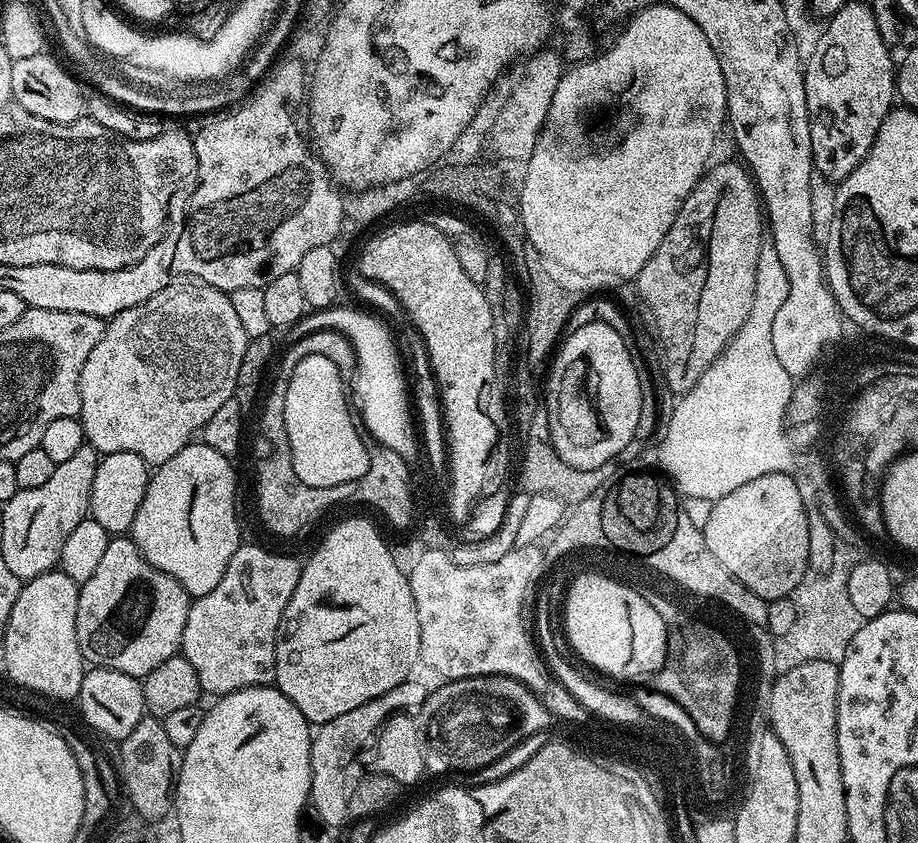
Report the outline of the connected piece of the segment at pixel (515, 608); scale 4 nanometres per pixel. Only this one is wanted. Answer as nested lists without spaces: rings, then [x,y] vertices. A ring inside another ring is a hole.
[[[539,543],[517,546],[510,550],[510,554],[498,558],[498,562],[486,562],[482,566],[458,566],[447,551],[429,548],[422,552],[407,577],[414,594],[414,606],[418,610],[423,667],[437,672],[441,676],[439,679],[444,682],[482,675],[509,676],[522,684],[549,679],[550,671],[545,657],[533,633],[528,633],[524,625],[524,607],[533,603],[538,592],[536,583],[544,572],[544,552],[540,547]]]

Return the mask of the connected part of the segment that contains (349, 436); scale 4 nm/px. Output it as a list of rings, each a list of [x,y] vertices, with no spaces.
[[[309,352],[298,362],[294,374],[286,388],[286,434],[290,438],[290,454],[294,458],[294,474],[306,482],[306,486],[338,486],[342,482],[357,482],[366,474],[368,454],[361,438],[358,438],[354,422],[353,409],[348,409],[348,400],[344,397],[346,385],[338,366],[322,354]]]

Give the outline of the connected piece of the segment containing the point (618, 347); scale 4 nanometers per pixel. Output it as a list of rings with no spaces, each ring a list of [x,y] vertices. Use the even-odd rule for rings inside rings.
[[[609,324],[604,328],[585,326],[582,334],[572,336],[559,345],[551,361],[552,373],[548,376],[546,399],[550,438],[558,458],[581,472],[592,471],[603,464],[611,465],[626,444],[636,439],[638,414],[642,414],[642,386],[638,382],[637,361],[630,354],[628,345],[629,341],[620,337]]]

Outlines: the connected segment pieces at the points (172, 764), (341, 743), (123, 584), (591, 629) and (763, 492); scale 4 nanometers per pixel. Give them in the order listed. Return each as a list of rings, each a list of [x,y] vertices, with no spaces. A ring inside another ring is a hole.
[[[145,715],[118,748],[120,770],[133,813],[150,822],[169,815],[174,806],[176,777],[179,776],[183,751],[167,737],[163,719]]]
[[[416,679],[403,680],[401,684],[394,686],[394,690],[386,690],[386,694],[370,702],[362,702],[362,706],[349,710],[347,714],[342,714],[338,718],[330,718],[330,722],[321,724],[315,729],[310,746],[310,790],[308,794],[311,807],[318,818],[324,816],[324,808],[328,808],[328,798],[342,796],[342,788],[338,786],[340,786],[340,780],[350,782],[348,767],[351,766],[352,759],[367,744],[369,747],[370,741],[384,724],[397,713],[416,714],[419,712],[429,696],[430,688]]]
[[[113,535],[94,575],[80,585],[76,615],[80,653],[89,665],[146,677],[154,666],[180,652],[189,603],[188,591],[170,574],[150,566],[131,538]]]
[[[581,571],[573,575],[568,597],[564,600],[564,628],[572,648],[592,668],[613,676],[616,680],[640,680],[655,676],[668,657],[670,628],[664,625],[660,612],[640,592],[635,592],[620,580],[611,580],[611,575],[599,571]]]
[[[775,472],[774,474],[762,474],[762,478],[754,478],[750,482],[746,482],[746,486],[738,486],[738,490],[730,490],[730,494],[726,494],[721,500],[715,501],[712,505],[712,509],[710,510],[710,518],[706,522],[706,526],[702,529],[704,534],[704,541],[706,542],[706,546],[710,546],[710,554],[714,554],[714,558],[718,558],[718,562],[722,562],[722,566],[726,566],[726,570],[730,570],[730,574],[734,574],[734,578],[738,578],[738,582],[742,582],[746,586],[746,590],[750,590],[754,594],[758,594],[758,598],[762,598],[763,600],[782,600],[788,597],[791,597],[793,591],[795,591],[796,587],[800,582],[802,582],[805,575],[810,572],[808,565],[808,555],[810,554],[810,530],[808,529],[808,514],[809,509],[807,507],[804,508],[804,498],[806,502],[806,496],[803,492],[800,493],[801,485],[798,483],[797,477],[795,475],[789,474],[788,472]]]

